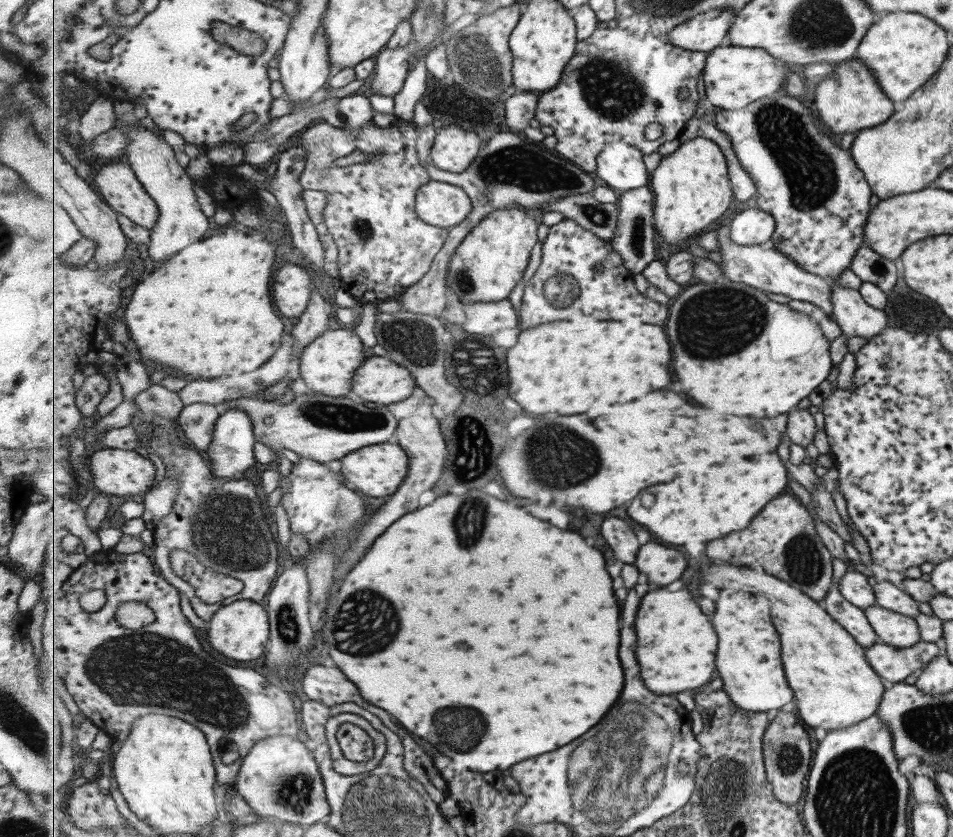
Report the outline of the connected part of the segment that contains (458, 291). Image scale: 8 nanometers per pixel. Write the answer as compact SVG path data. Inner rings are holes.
M521 206L493 210L456 249L447 272L447 286L465 305L508 299L529 268L531 252L539 242L537 225L537 220L533 220Z

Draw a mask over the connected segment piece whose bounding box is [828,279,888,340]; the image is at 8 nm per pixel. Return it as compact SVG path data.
M837 279L828 280L832 284L831 304L833 314L831 318L839 327L842 334L862 336L866 340L881 333L888 318L882 312L871 307L853 288L843 287Z

